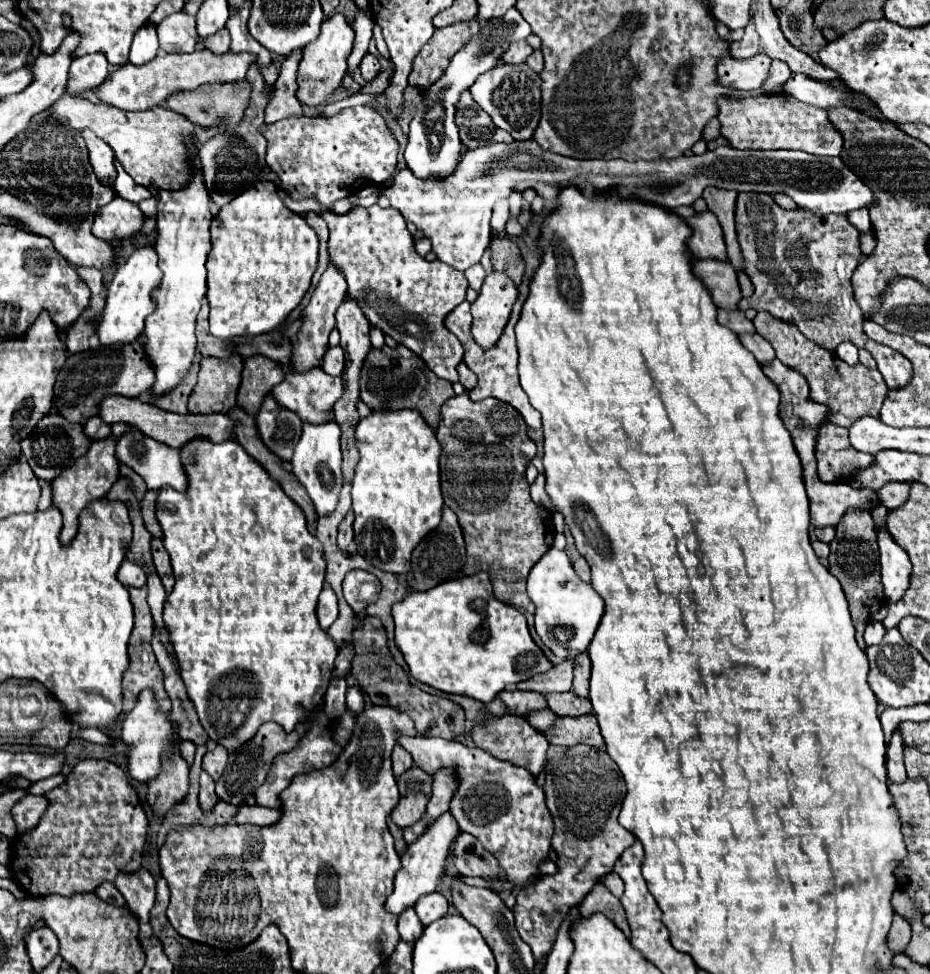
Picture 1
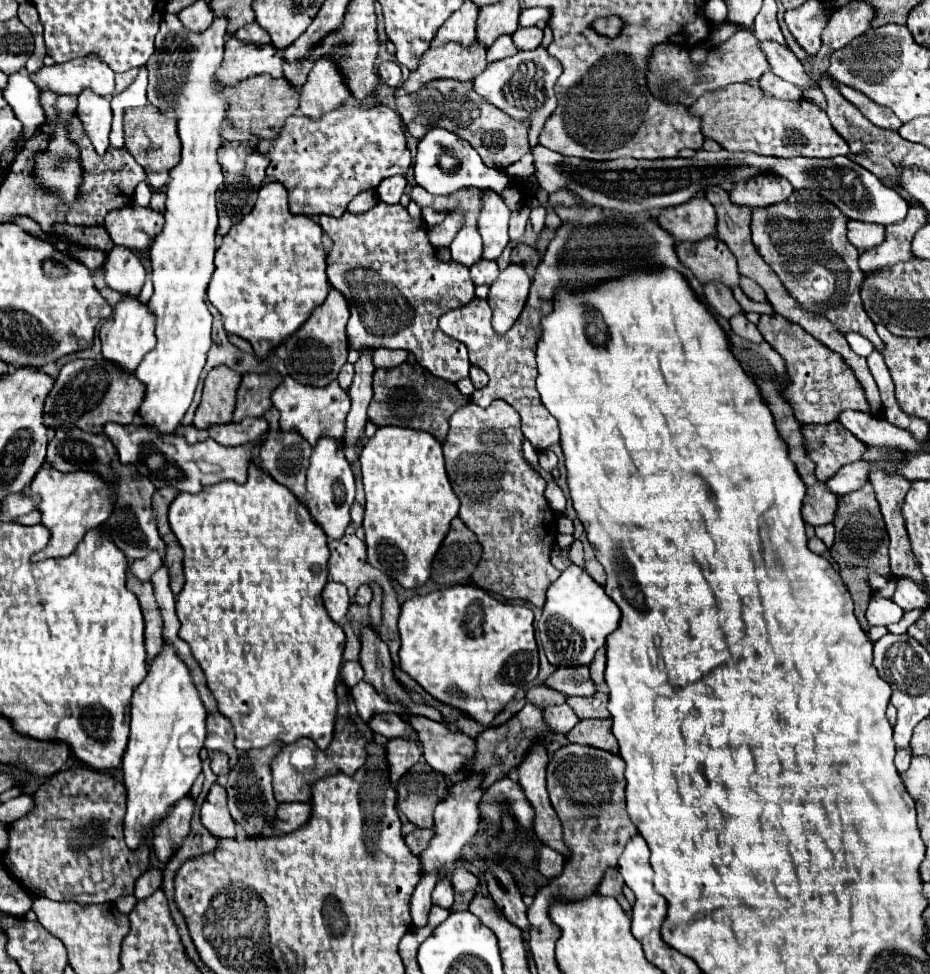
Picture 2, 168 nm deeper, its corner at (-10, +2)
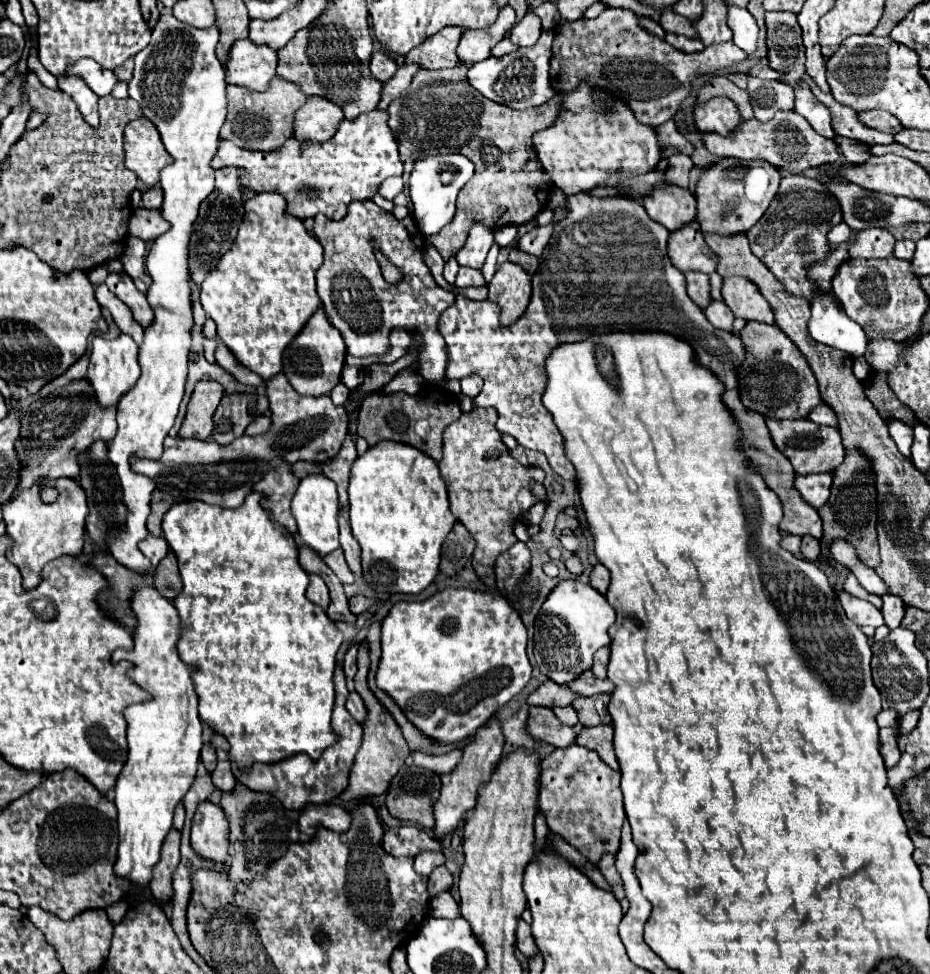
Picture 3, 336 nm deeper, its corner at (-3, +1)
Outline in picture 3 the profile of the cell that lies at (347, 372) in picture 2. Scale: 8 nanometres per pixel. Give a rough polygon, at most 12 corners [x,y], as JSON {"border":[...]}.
{"border":[[344,383],[330,393],[334,405],[344,405],[350,395]]}

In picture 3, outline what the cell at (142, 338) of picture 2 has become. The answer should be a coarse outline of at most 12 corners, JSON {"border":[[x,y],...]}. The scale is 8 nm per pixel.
{"border":[[126,333],[92,337],[88,381],[116,405],[138,381],[138,345]]}

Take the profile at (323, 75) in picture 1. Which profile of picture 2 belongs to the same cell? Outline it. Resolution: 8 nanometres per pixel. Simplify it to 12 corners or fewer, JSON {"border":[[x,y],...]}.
{"border":[[329,58],[313,64],[299,112],[319,120],[343,106],[349,90]]}

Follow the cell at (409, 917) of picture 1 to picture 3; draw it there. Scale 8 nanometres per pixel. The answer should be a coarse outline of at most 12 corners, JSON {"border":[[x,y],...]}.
{"border":[[420,853],[414,859],[414,871],[428,877],[444,865],[442,853]]}

